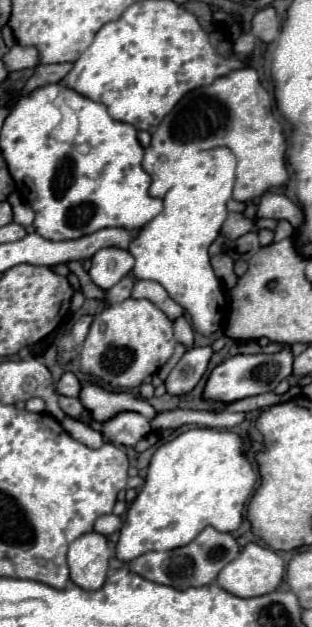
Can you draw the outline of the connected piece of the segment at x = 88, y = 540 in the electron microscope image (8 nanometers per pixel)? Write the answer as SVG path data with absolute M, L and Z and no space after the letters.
M88 532L76 538L68 548L70 580L84 590L98 590L106 582L110 550L108 542L98 532Z

